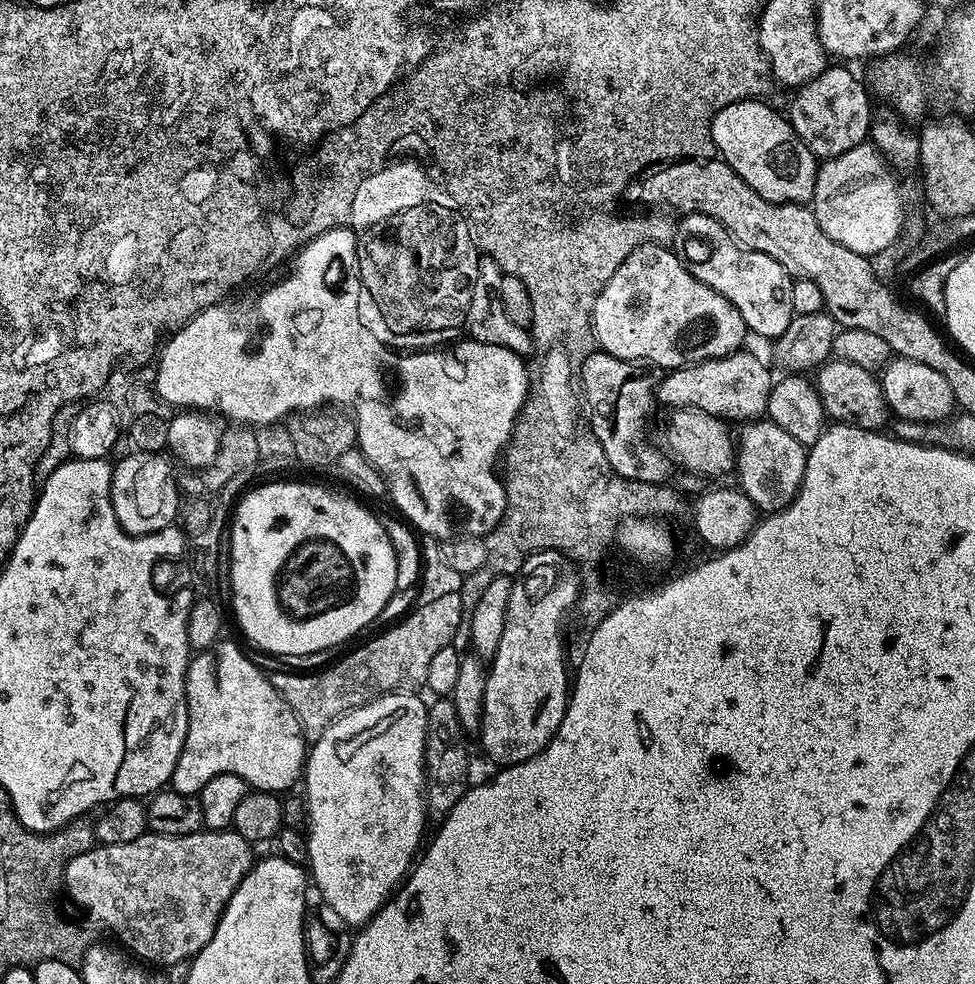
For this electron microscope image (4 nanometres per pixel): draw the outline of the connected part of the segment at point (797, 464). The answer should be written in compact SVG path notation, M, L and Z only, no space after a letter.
M757 418L741 423L738 428L736 442L736 467L735 475L740 475L738 487L750 498L750 502L755 504L761 513L771 514L781 512L785 506L800 492L802 478L806 474L806 462L808 454L805 445L798 442L791 434L786 434L782 426L778 426L767 418Z

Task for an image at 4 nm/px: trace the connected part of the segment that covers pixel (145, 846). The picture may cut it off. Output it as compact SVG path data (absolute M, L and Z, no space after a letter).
M201 830L194 834L182 834L181 836L163 836L157 832L147 831L143 836L134 838L130 842L100 844L99 846L93 846L89 852L83 852L74 858L70 858L70 862L62 871L62 884L64 880L64 888L68 891L69 898L90 919L97 920L104 928L109 928L121 940L119 943L125 949L130 950L133 957L139 958L141 961L147 962L152 966L160 966L156 964L161 964L161 966L182 964L191 961L197 952L201 952L204 949L206 942L210 942L210 938L220 921L222 910L226 906L226 902L230 902L230 898L234 894L238 882L242 882L242 878L252 869L254 863L252 852L254 852L253 845L249 844L248 840L242 838L242 834L238 834L235 830Z

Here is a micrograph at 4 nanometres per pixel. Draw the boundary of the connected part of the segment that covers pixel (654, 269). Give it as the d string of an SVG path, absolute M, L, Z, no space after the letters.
M657 242L655 244L642 244L634 249L622 262L622 266L616 271L614 278L610 278L608 285L598 294L592 310L592 335L595 343L600 343L597 345L612 356L617 356L623 360L647 362L660 370L684 368L688 364L706 362L710 358L722 358L731 352L741 351L743 344L740 343L743 342L744 336L746 337L742 314L738 314L738 310L734 310L734 306L730 302L726 302L726 298L722 298L722 294L718 294L718 290L710 290L710 286L706 286L706 282L698 282L698 278L694 278L694 274L688 272L684 261L680 259L679 255L671 247L668 247L668 249L663 248L664 246L663 243Z

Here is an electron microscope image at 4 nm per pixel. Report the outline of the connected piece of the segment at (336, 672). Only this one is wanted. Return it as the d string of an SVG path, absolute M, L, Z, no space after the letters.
M459 592L446 594L443 598L437 598L435 602L417 603L416 609L405 618L401 624L385 630L381 636L373 638L369 644L353 650L349 656L344 656L340 661L329 663L328 667L314 672L295 672L294 674L278 674L277 672L267 673L268 681L282 694L282 698L294 710L300 727L304 729L309 737L315 738L340 719L353 708L360 708L364 704L375 700L377 696L386 696L393 692L406 692L409 694L419 693L427 682L429 673L430 658L438 653L443 647L453 643L452 635L461 631L462 621L465 619L464 603Z

